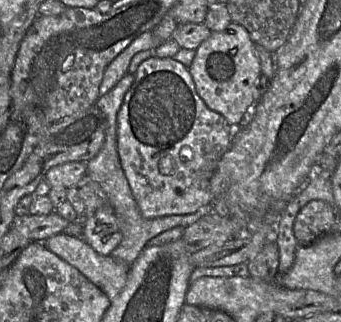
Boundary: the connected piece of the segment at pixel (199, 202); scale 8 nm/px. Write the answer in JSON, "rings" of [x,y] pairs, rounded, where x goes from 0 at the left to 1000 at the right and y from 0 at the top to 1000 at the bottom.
{"rings":[[[443,174],[422,186],[393,227],[393,252],[364,298],[358,329],[343,360],[343,460],[352,503],[381,575],[390,612],[422,677],[446,680],[499,668],[543,668],[578,655],[587,643],[622,637],[625,606],[616,590],[616,556],[630,534],[651,484],[669,469],[680,444],[683,398],[657,363],[616,342],[584,301],[566,242],[545,205],[507,180],[466,180]]]}

